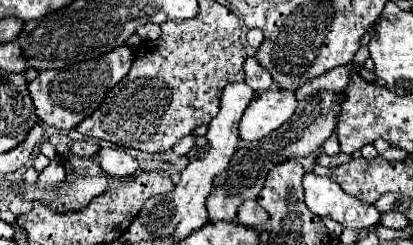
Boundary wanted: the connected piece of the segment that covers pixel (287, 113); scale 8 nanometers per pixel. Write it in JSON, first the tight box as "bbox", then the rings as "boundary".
{"bbox":[239,89,297,141],"boundary":[[[269,89],[259,99],[251,101],[241,123],[239,133],[243,141],[259,141],[287,123],[297,109],[295,91]]]}

